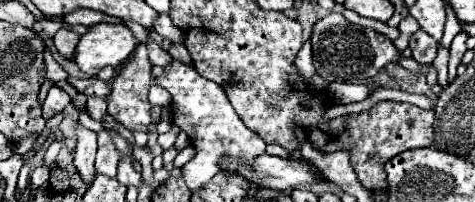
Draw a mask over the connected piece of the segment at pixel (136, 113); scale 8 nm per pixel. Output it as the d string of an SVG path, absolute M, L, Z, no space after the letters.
M138 44L134 50L134 56L130 58L130 62L124 66L124 70L116 76L114 86L110 96L106 98L108 102L108 114L112 118L116 118L124 128L128 128L130 132L148 132L150 126L150 102L148 102L148 90L152 86L152 64L148 60L148 48L146 44Z

